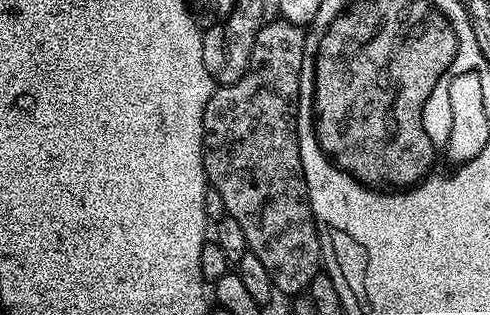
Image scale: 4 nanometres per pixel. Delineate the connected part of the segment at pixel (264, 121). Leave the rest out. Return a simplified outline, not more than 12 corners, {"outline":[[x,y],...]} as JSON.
{"outline":[[263,23],[202,161],[286,298],[320,270],[298,145],[306,28]]}

